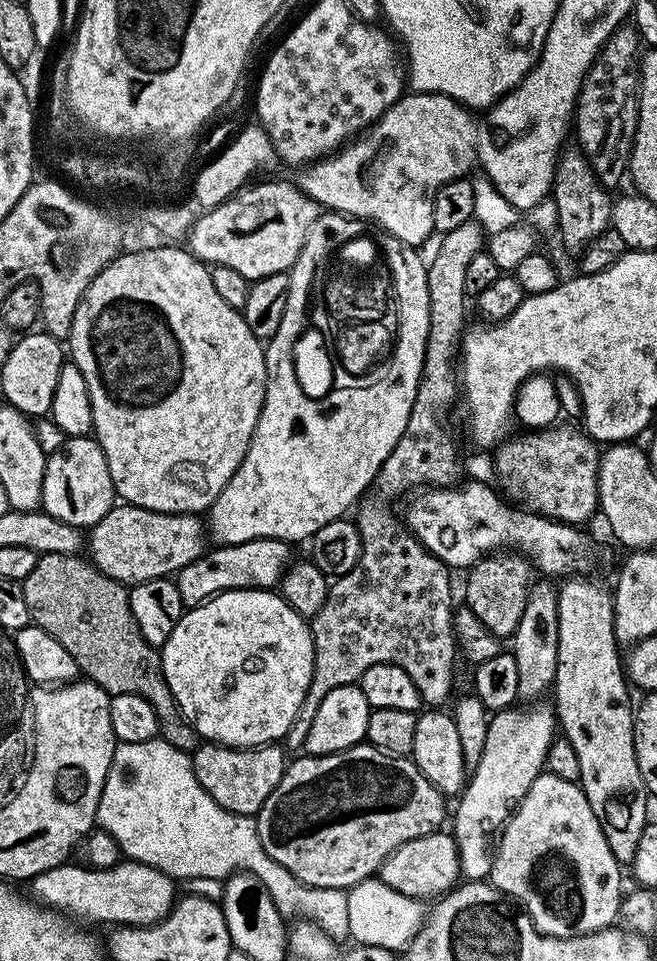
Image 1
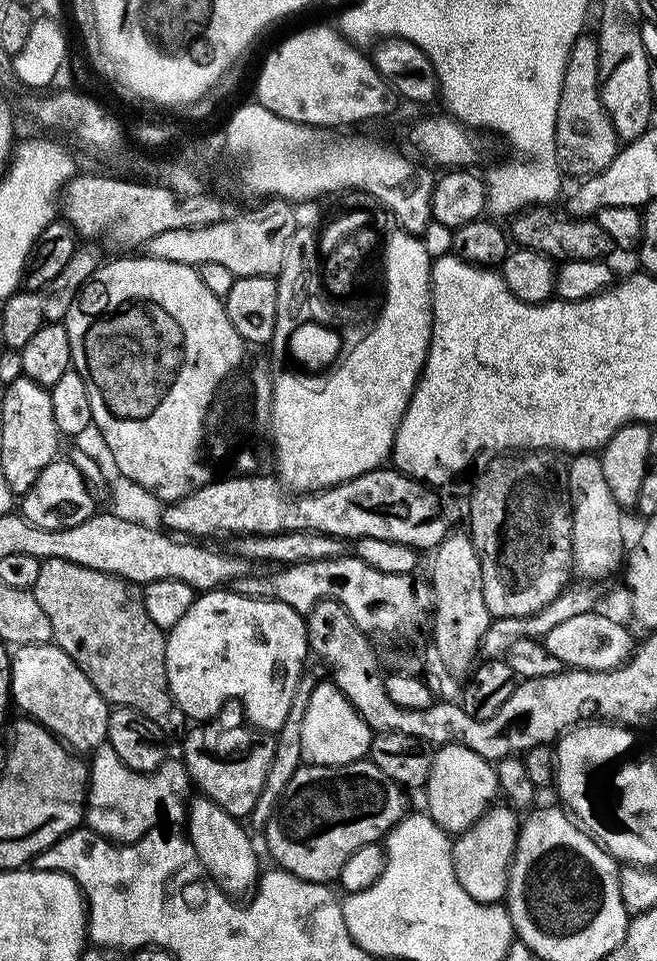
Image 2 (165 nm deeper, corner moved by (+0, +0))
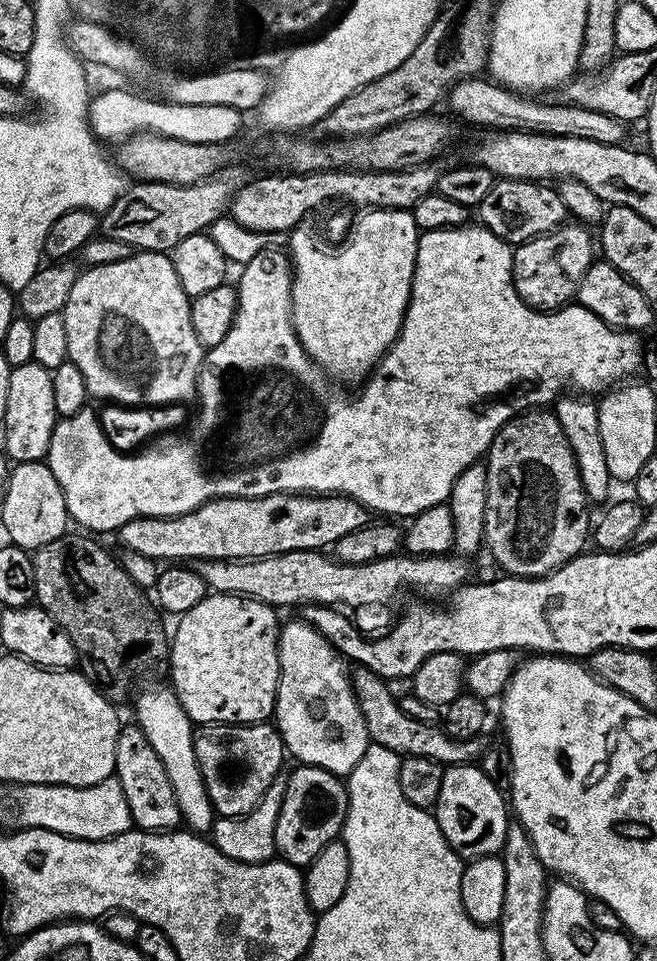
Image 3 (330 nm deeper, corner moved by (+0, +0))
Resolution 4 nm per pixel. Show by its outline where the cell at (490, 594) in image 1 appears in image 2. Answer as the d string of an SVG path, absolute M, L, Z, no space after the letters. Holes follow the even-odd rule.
M544 454L535 455L497 458L488 465L466 496L466 547L472 553L478 574L482 606L492 620L535 617L557 599L566 585L570 514L564 497L562 472L556 469L555 459Z

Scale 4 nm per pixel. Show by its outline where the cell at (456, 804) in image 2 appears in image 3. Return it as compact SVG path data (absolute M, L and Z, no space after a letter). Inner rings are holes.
M475 763L453 764L444 768L442 790L438 790L434 815L438 826L441 827L442 834L445 835L446 842L450 847L456 849L457 855L465 861L481 860L483 856L495 856L502 852L510 823L510 808L506 803L505 793L496 789L482 768Z

